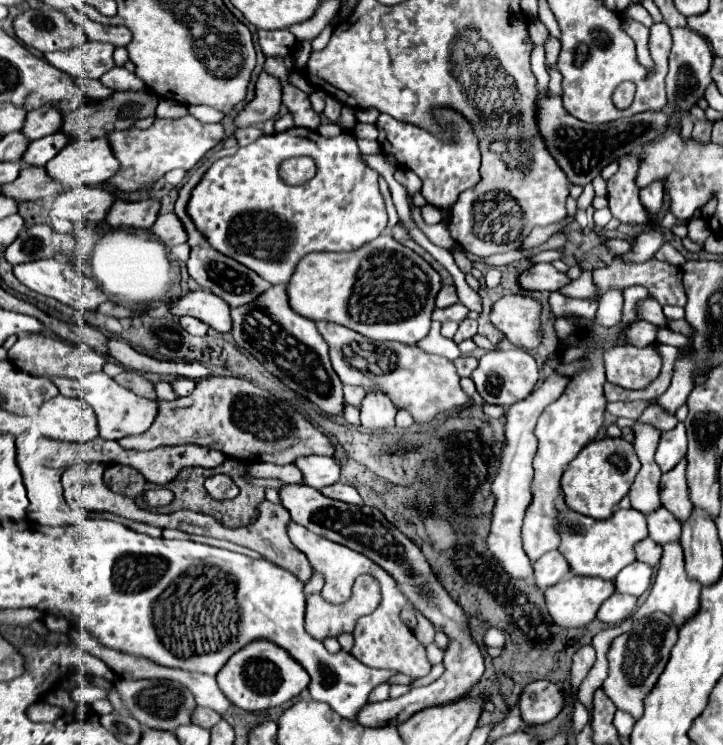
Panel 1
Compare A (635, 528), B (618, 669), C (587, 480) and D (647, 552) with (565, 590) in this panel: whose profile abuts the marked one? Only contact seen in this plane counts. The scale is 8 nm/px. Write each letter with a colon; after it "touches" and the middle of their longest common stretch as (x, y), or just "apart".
A: touches (592, 576)
B: apart
C: apart
D: apart

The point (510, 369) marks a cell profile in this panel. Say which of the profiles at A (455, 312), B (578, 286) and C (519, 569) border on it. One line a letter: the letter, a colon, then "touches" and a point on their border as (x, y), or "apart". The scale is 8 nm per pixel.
A: apart
B: apart
C: touches (521, 400)

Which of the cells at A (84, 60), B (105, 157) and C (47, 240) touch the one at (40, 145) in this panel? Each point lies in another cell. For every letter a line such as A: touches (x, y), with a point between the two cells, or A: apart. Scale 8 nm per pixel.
A: apart
B: touches (55, 154)
C: apart

